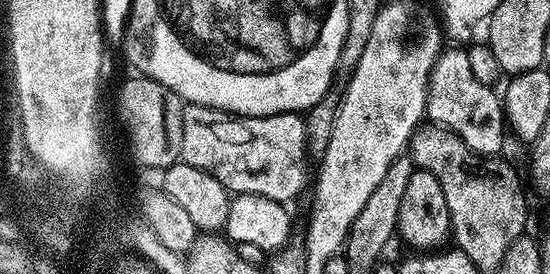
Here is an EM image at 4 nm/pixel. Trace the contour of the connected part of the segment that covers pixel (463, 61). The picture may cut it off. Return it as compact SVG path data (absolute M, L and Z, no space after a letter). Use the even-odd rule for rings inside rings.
M460 46L448 48L441 56L437 55L432 62L432 71L428 73L428 106L426 116L433 124L439 124L460 136L472 152L480 156L495 156L501 150L506 137L506 121L504 105L501 97L496 96L491 87L478 78L470 67L470 58L467 51Z

